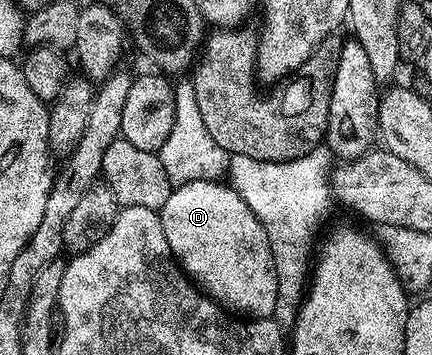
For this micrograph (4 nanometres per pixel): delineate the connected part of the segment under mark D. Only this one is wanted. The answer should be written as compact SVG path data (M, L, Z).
M217 180L176 186L158 213L177 266L213 302L248 320L275 315L278 276L270 240L258 216L231 185Z

